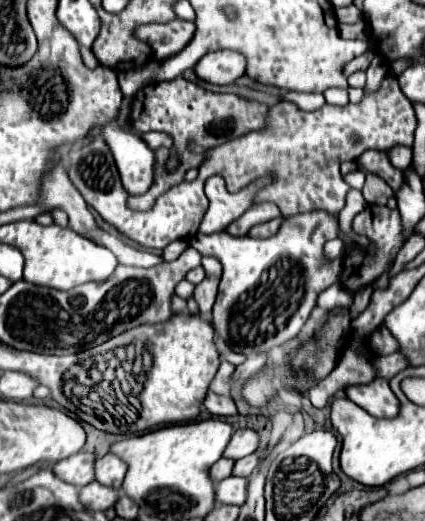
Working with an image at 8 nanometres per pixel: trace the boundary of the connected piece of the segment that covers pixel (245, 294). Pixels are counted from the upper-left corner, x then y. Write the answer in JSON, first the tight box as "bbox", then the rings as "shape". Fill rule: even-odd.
{"bbox":[188,210,342,354],"shape":[[[326,210],[294,214],[284,218],[278,232],[266,240],[256,238],[234,238],[230,234],[196,234],[188,240],[202,256],[214,256],[222,264],[222,280],[218,286],[216,304],[212,308],[212,326],[216,334],[228,342],[234,352],[240,354],[264,354],[274,346],[282,346],[284,342],[298,336],[304,322],[308,320],[312,308],[316,306],[316,298],[322,290],[340,280],[342,274],[342,258],[328,260],[324,256],[324,244],[340,234],[338,214],[330,214]],[[288,258],[288,264],[276,264]]]}

